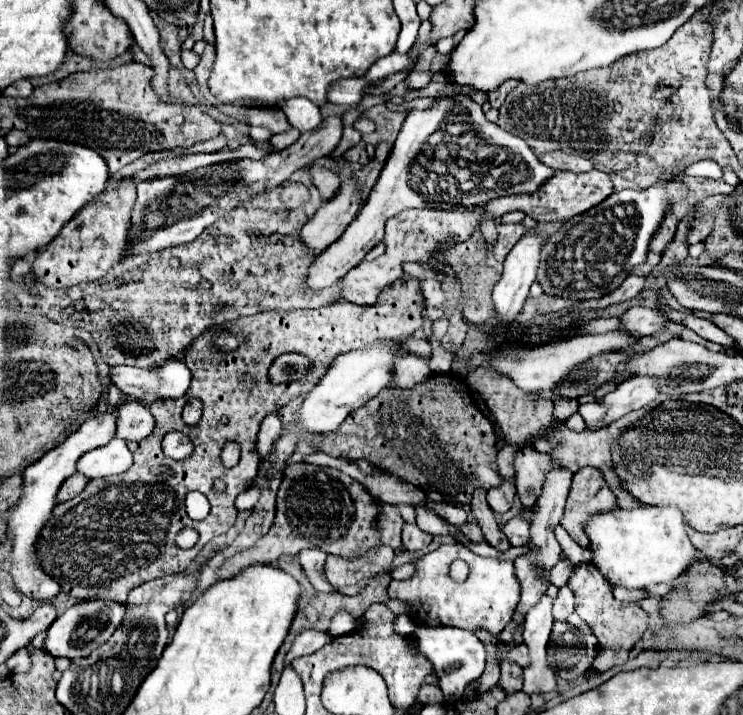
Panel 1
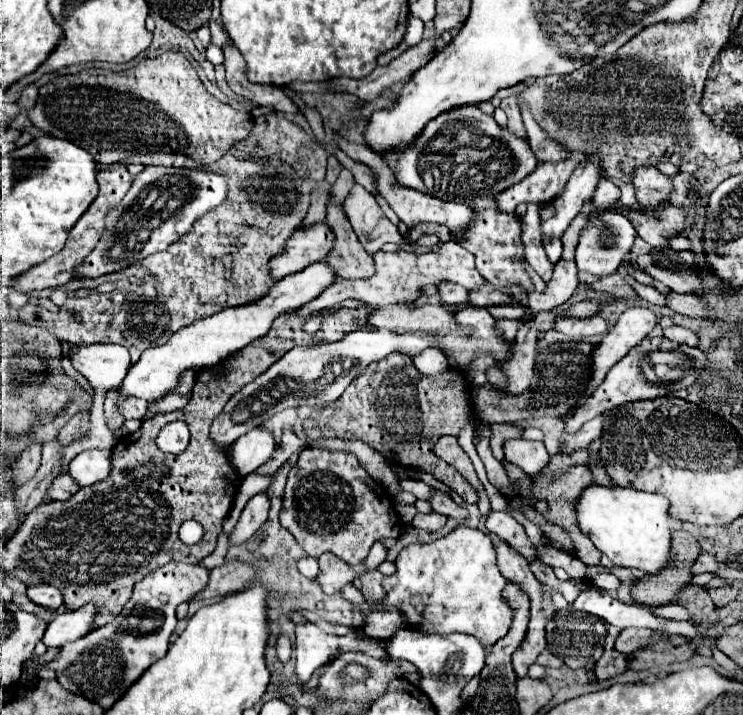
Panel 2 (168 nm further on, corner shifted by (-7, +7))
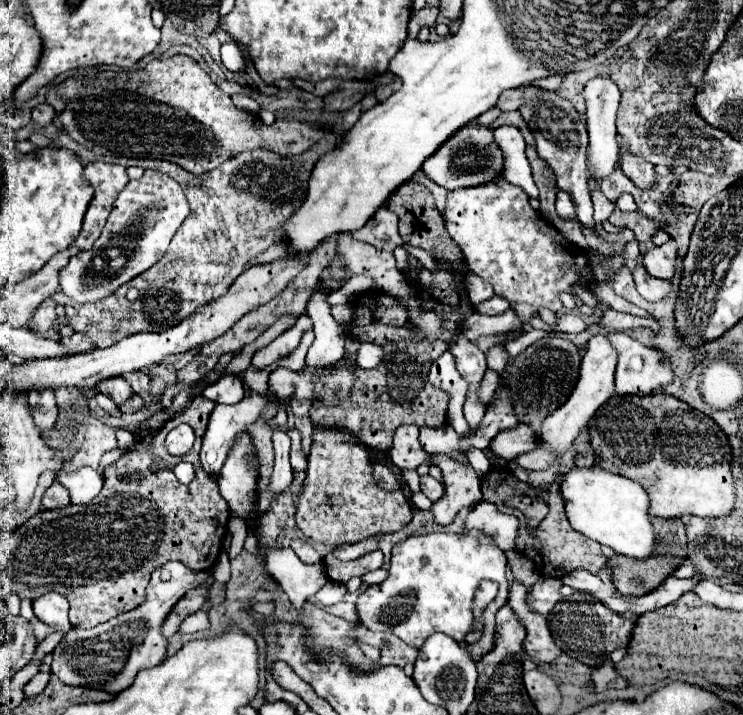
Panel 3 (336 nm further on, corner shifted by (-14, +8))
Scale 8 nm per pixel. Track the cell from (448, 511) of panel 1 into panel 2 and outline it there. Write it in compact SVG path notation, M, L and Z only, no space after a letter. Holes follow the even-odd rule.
M401 479L399 485L403 491L411 491L417 499L429 499L429 495L431 495L431 487L419 479Z

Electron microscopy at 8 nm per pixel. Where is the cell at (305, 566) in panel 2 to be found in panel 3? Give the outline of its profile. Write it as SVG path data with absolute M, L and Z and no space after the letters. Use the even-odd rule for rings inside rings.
M296 538L296 540L292 540L290 548L296 552L296 556L298 556L304 564L316 564L316 562L322 560L322 556L314 550L314 546L312 546L308 540Z

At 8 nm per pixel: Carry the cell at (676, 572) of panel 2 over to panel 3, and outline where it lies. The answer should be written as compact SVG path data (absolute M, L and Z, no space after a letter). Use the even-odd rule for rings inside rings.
M654 518L652 524L654 524L654 532L656 532L656 548L654 548L654 554L648 560L640 562L640 560L624 558L624 556L618 556L616 560L612 560L614 586L624 596L644 596L644 594L656 590L658 586L664 584L664 580L668 576L672 576L672 572L686 558L684 552L686 552L686 546L688 546L688 538L686 538L686 526L684 526L684 522L682 520Z

